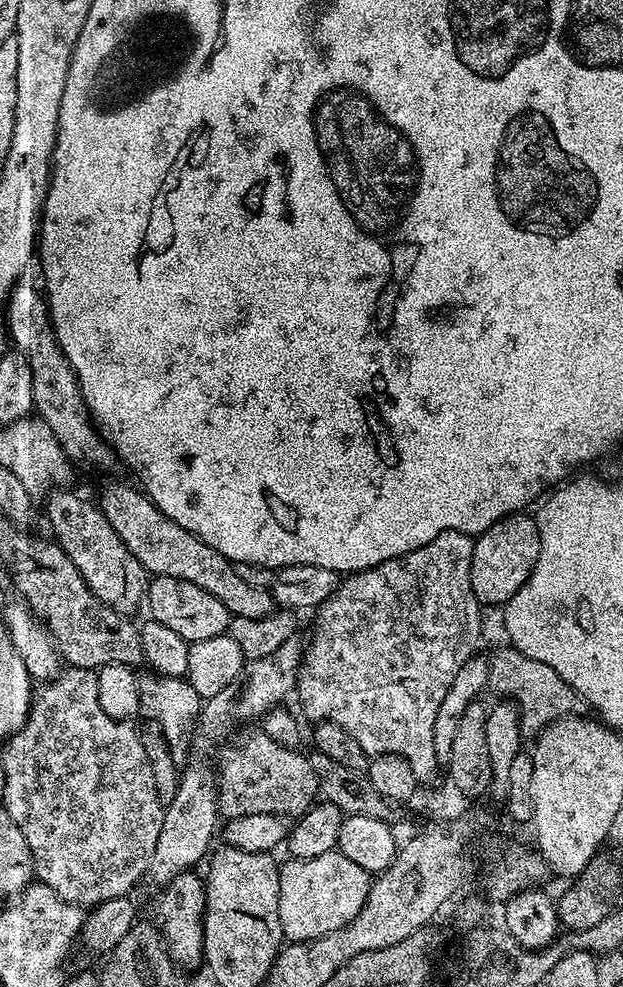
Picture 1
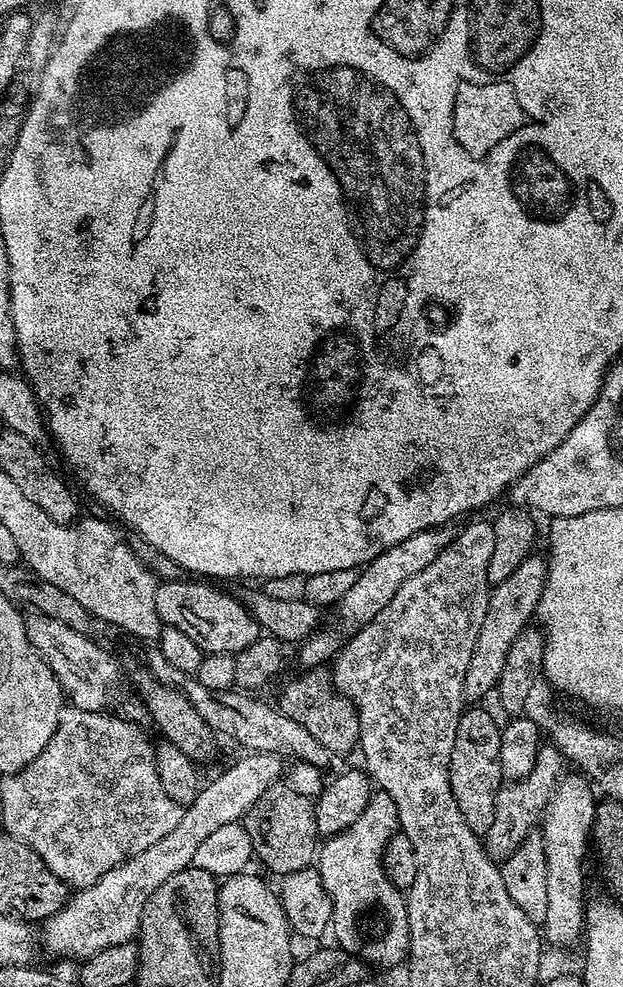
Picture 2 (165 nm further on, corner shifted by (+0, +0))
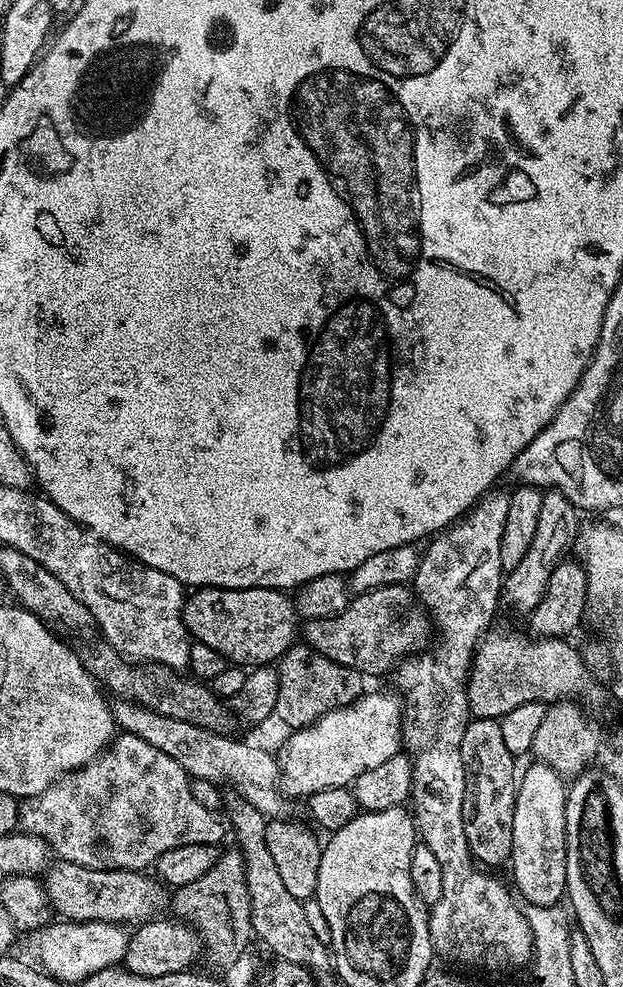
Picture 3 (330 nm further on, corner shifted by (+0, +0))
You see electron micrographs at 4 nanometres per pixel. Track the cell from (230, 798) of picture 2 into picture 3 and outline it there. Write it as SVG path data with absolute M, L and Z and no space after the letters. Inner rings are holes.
M365 691L353 704L335 708L321 720L295 729L278 751L283 791L289 797L307 798L327 788L347 788L358 774L366 774L366 770L374 770L374 766L382 766L382 762L398 755L402 748L405 705L392 692Z

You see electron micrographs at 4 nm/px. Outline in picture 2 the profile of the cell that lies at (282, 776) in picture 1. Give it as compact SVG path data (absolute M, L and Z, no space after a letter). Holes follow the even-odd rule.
M277 782L267 788L244 815L242 821L250 834L252 851L257 861L261 860L276 878L294 874L309 867L318 852L316 810L313 801L302 794L294 794L287 783Z

